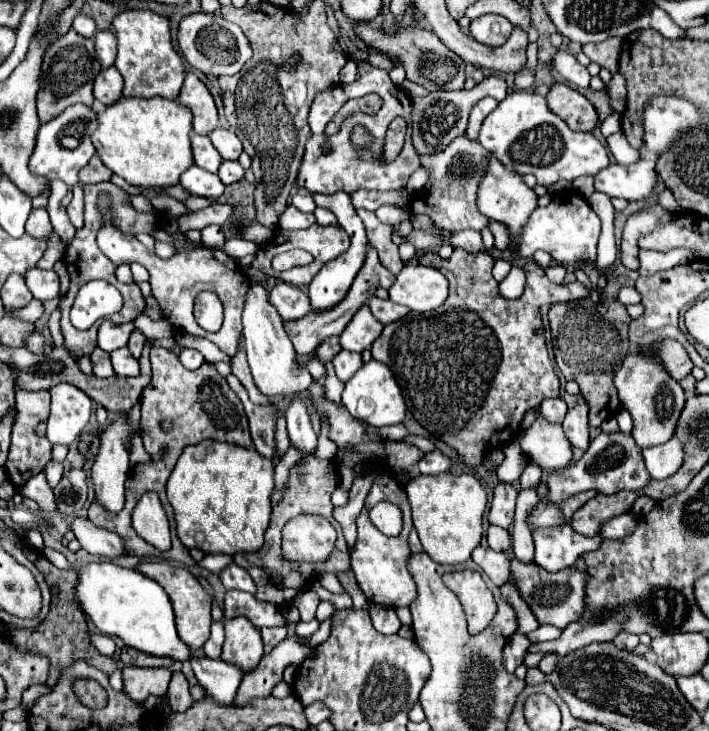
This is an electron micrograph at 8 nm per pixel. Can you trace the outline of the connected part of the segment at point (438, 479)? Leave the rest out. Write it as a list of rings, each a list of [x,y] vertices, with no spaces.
[[[469,473],[417,475],[407,483],[405,491],[413,511],[413,523],[425,553],[441,565],[465,563],[481,541],[481,521],[487,507],[487,495],[479,479]]]

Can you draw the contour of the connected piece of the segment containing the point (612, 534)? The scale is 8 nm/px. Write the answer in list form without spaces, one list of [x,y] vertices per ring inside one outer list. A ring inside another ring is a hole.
[[[633,513],[611,517],[605,523],[601,523],[599,537],[601,539],[621,539],[625,535],[631,535],[631,531],[635,531],[635,523],[637,523],[637,517]]]

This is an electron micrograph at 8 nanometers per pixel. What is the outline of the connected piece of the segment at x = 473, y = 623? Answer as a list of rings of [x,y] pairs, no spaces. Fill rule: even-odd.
[[[473,569],[451,571],[443,575],[443,583],[459,597],[463,609],[467,609],[469,635],[481,633],[491,623],[497,609],[493,593],[487,589],[483,577]]]

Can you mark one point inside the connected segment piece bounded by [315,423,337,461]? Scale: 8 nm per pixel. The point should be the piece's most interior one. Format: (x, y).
(326, 450)

